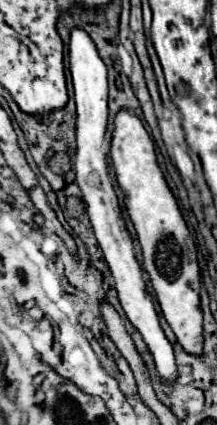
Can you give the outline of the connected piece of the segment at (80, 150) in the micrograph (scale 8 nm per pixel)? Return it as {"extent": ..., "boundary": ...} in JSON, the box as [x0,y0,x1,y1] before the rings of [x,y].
{"extent":[69,27,177,383],"boundary":[[[81,27],[71,29],[71,41],[69,41],[69,71],[73,77],[73,89],[75,89],[75,103],[77,103],[77,155],[75,155],[75,181],[83,193],[83,201],[87,203],[87,215],[91,219],[95,237],[99,241],[99,247],[103,251],[103,257],[113,273],[113,279],[117,281],[117,293],[121,307],[129,321],[135,325],[135,329],[143,335],[149,351],[153,353],[157,371],[165,383],[175,381],[177,367],[175,367],[175,355],[173,347],[167,341],[159,317],[153,309],[153,301],[147,295],[147,287],[143,281],[143,271],[135,259],[133,253],[133,239],[127,231],[125,219],[119,209],[119,201],[113,189],[113,183],[109,179],[107,171],[107,147],[105,147],[105,129],[107,129],[107,67],[103,59],[97,53],[97,47],[89,33]]]}

